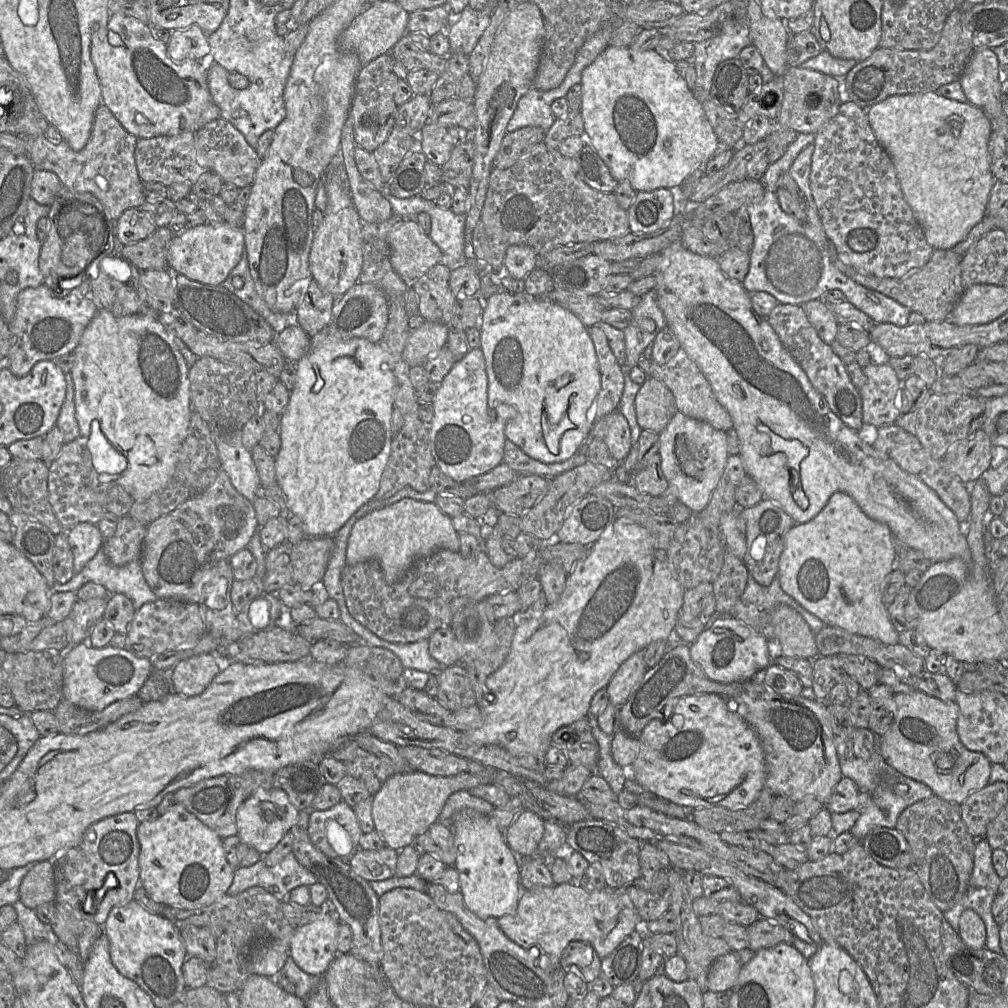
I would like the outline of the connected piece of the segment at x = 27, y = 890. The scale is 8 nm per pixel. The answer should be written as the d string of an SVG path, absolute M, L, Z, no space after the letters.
M53 860L41 861L27 873L19 890L20 901L32 910L44 903L55 903Z

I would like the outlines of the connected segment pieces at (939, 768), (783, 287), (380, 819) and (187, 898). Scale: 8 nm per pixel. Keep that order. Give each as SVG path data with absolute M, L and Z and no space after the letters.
M915 690L894 695L896 713L890 729L879 736L879 751L884 761L900 774L927 785L933 794L945 801L961 805L971 794L989 785L991 762L980 752L968 750L957 733L959 706Z
M813 143L806 146L793 161L788 172L805 198L805 221L800 221L781 209L776 194L776 183L772 180L768 180L763 185L762 200L745 209L746 219L750 222L753 231L754 245L750 253L749 271L743 281L744 288L748 292L767 292L780 304L799 306L823 298L830 290L840 290L849 303L868 315L876 324L891 323L899 327L907 326L911 313L909 308L880 292L860 285L833 265L829 255L829 239L823 229L810 189L809 177L813 151Z
M423 772L398 773L386 780L372 796L372 818L375 829L386 847L400 851L415 844L416 838L439 820L448 797L459 790L469 790L478 785L490 784L489 780L465 772L456 776L439 777Z
M174 803L157 819L140 823L137 839L140 845L139 884L155 902L165 907L193 910L210 906L227 894L236 869L226 859L223 840L181 804Z

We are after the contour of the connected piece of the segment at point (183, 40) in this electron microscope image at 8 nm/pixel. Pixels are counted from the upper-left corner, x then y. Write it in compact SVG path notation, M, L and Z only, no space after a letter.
M198 25L172 31L166 46L175 61L201 60L210 53L208 35Z

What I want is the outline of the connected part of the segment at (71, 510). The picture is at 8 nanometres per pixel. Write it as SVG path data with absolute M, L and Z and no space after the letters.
M80 435L73 441L63 444L57 458L49 465L49 501L63 531L70 530L82 522L97 525L108 512L109 490L121 475L99 473L93 465L87 442L88 438Z

